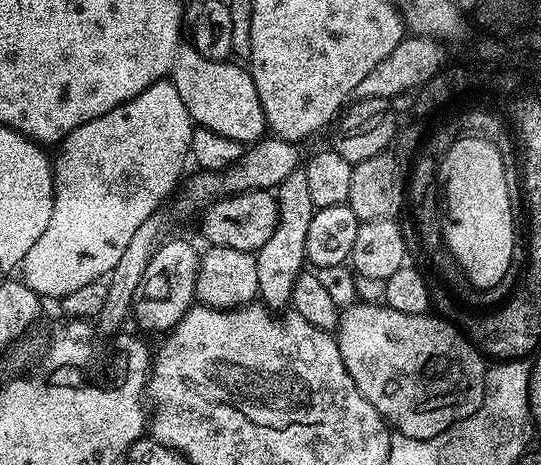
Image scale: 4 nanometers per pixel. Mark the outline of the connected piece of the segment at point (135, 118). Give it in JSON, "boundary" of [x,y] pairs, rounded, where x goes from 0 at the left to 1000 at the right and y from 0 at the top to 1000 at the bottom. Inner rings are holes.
{"boundary":[[[301,168],[287,172],[275,189],[262,194],[259,202],[244,215],[235,215],[222,224],[211,237],[144,271],[129,286],[120,301],[111,303],[107,325],[111,329],[100,335],[100,359],[96,366],[96,389],[100,391],[100,447],[92,452],[92,482],[85,495],[70,510],[70,520],[55,529],[55,540],[48,544],[48,555],[39,563],[33,578],[35,600],[55,624],[63,624],[67,634],[76,641],[87,637],[126,637],[131,628],[140,628],[146,619],[155,619],[161,611],[170,611],[177,600],[198,596],[211,581],[211,572],[224,559],[231,544],[233,529],[238,527],[240,512],[246,510],[255,486],[262,484],[283,458],[296,447],[294,439],[301,434],[303,419],[316,409],[325,385],[333,378],[333,368],[340,361],[340,335],[349,333],[355,305],[355,277],[359,269],[351,245],[344,237],[344,219],[329,211],[329,194],[318,183],[318,174]]]}

